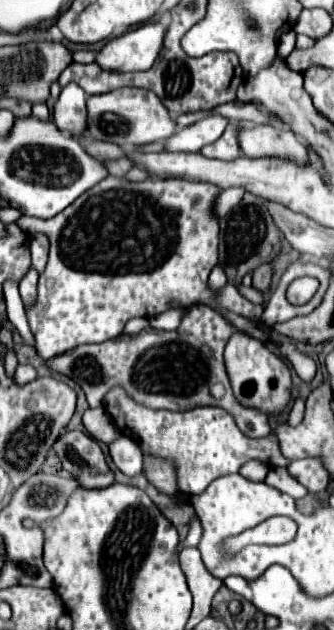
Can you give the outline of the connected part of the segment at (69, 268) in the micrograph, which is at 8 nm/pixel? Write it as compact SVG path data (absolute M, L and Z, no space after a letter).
M109 175L101 183L97 183L93 189L83 193L75 203L65 207L65 211L57 213L51 219L39 219L22 215L16 222L22 231L27 234L42 232L47 235L47 239L51 243L49 263L45 267L45 273L39 277L37 303L27 309L27 319L29 319L31 333L35 337L35 349L37 349L39 357L41 359L51 359L55 355L61 355L61 353L65 353L69 349L75 349L79 345L85 345L85 343L101 343L101 341L119 337L123 333L123 325L131 317L153 317L157 313L167 311L171 301L179 301L183 307L191 307L191 305L201 303L201 305L209 305L217 313L227 313L229 311L229 313L235 313L235 315L241 315L241 317L247 317L247 319L259 319L261 313L263 313L263 307L249 303L245 297L239 295L239 291L233 285L227 285L227 297L223 297L221 291L213 291L207 285L209 271L217 265L217 259L219 259L219 249L217 249L217 245L219 245L219 223L217 223L217 217L211 211L217 193L219 193L219 189L215 185L209 185L209 183L191 183L191 181L183 181L183 179L147 179L147 181L141 181L141 183L131 183L131 181Z

